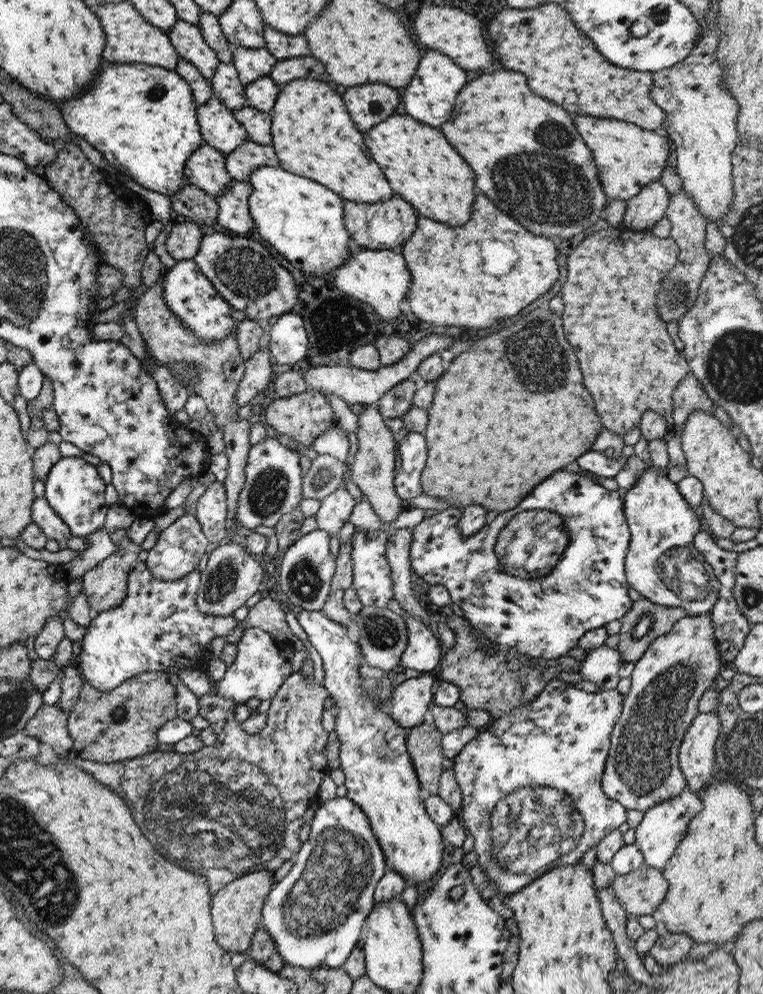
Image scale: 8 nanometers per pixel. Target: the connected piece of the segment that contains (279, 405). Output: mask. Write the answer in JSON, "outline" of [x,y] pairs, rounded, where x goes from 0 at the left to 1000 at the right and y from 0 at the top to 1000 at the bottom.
{"outline":[[[400,392],[396,395],[377,399],[355,401],[345,410],[342,422],[358,431],[358,436],[371,437],[387,446],[409,449],[414,439],[440,428],[439,420],[426,398],[413,392]]]}

